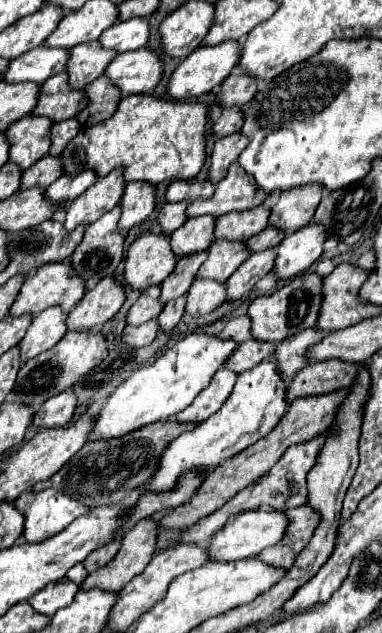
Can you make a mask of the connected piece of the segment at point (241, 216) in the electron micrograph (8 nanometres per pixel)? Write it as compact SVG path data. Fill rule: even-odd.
M264 205L246 209L246 211L234 211L226 213L218 219L216 225L216 239L228 239L228 241L248 241L262 229L266 229L270 219L270 209Z

